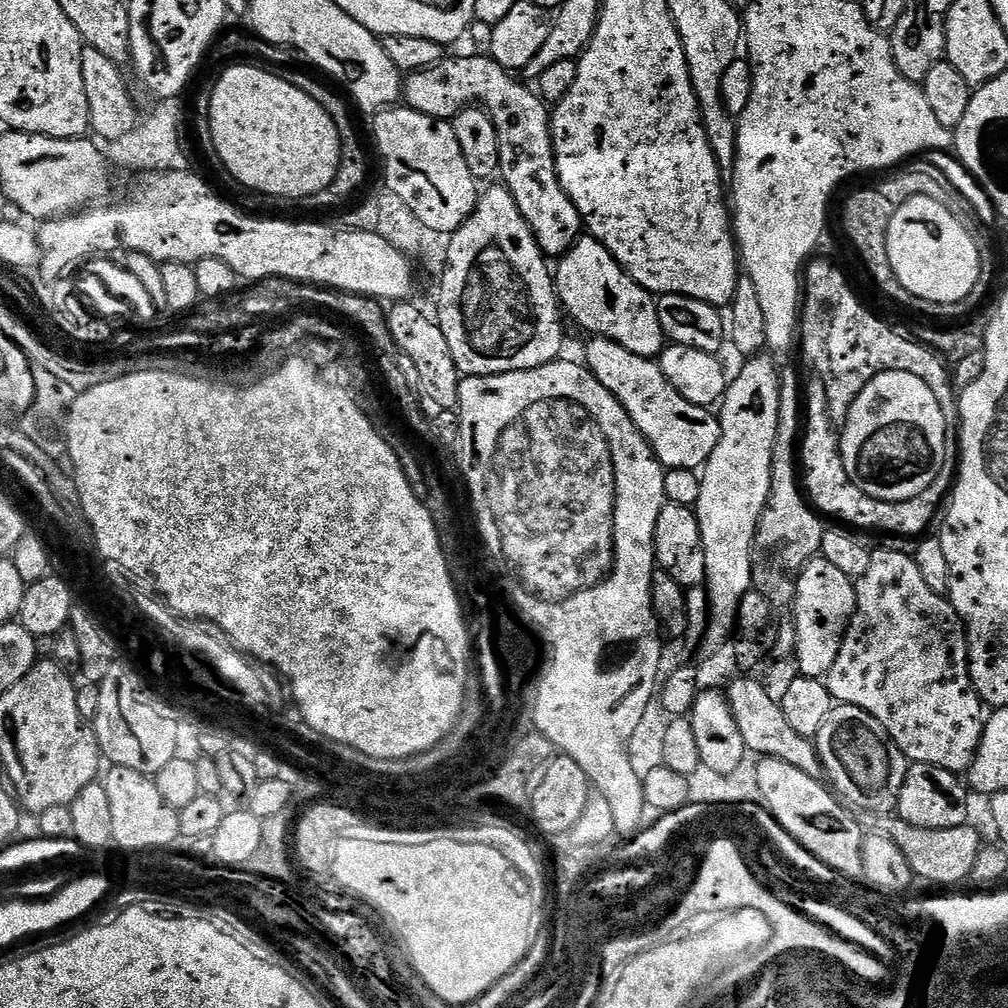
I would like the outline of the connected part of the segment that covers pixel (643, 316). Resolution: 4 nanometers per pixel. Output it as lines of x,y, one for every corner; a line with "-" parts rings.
587,234
580,239
566,255
559,257
554,268
554,283
556,294
563,311
568,312
585,328
592,332
593,337
601,336
610,342
618,342
618,346
626,346
630,354
638,354
647,360
659,357
666,347
666,337
662,330
662,322
658,322
658,310
656,309
657,297
645,290
634,278
630,278
624,267
608,253
606,246
602,246
594,237

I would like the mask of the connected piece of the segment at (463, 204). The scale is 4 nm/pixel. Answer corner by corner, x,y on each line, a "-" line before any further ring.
407,106
385,108
375,113
373,120
376,121
372,132
376,135
376,148
384,159
387,191
398,194
429,233
458,231
476,208
478,182
474,174
470,174
466,158
462,158
451,123
430,118

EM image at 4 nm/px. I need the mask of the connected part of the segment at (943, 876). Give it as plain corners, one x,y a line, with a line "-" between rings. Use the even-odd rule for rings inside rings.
892,818
886,834
906,856
910,870
917,881
929,880
932,884
960,884
967,881
974,870
974,858
978,858
982,839
972,829
971,823
954,826
950,830
922,830
922,826
910,826
910,822

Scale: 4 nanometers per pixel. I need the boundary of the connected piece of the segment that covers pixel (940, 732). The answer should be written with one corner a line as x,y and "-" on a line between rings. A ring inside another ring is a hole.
880,548
871,553
869,562
870,570
855,581
856,612
844,632
838,658
834,658
834,666
830,666
828,675
823,677
833,701
858,706
858,710
866,710
866,714
878,718
886,734
890,734
911,763
943,768
946,764
944,752
952,760
975,756
977,742
984,733
982,721
986,708
972,685
968,669
968,633
960,616
947,595
934,594
934,590
926,586
915,555

